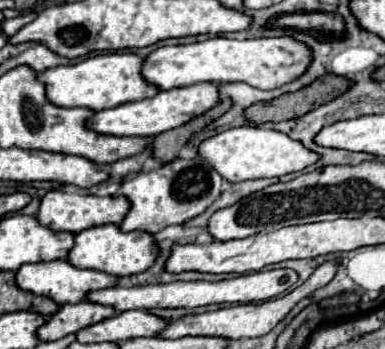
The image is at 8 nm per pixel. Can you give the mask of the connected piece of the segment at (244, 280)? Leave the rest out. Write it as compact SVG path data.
M289 268L277 270L259 270L251 274L241 274L237 278L219 280L219 282L171 282L171 284L149 284L149 286L131 286L131 288L105 288L87 294L91 302L113 306L117 312L125 310L151 310L151 308L197 308L207 304L247 304L247 302L263 302L271 300L283 292L287 292L297 282L297 272Z

